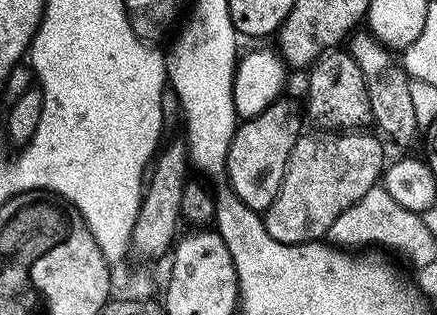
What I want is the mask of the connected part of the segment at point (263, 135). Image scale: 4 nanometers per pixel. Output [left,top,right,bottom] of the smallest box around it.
[226,97,302,212]

